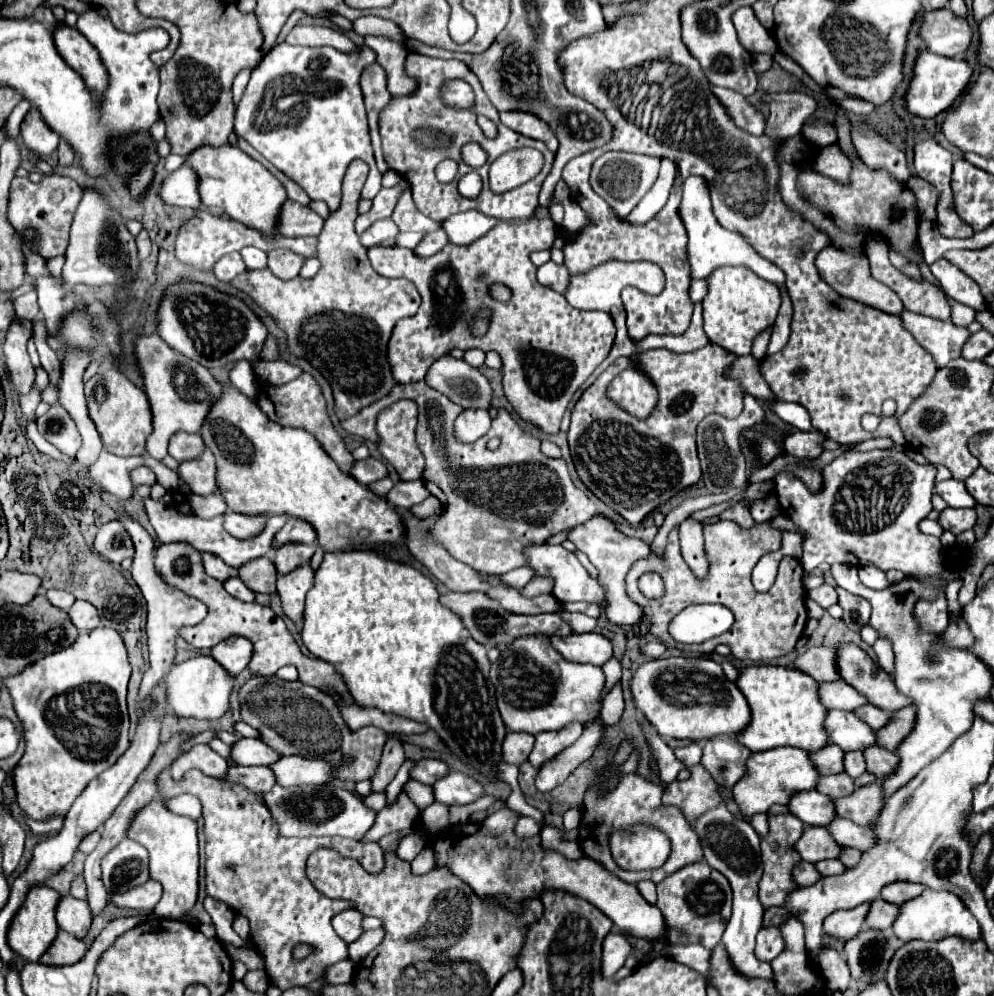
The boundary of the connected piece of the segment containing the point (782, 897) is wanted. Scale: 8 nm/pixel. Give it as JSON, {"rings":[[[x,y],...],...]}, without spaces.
{"rings":[[[770,814],[768,816],[768,836],[760,840],[764,874],[758,884],[760,886],[760,904],[764,910],[772,908],[772,906],[784,906],[788,894],[798,888],[798,884],[792,878],[792,870],[802,860],[794,848],[796,840],[802,836],[802,832],[804,832],[804,824],[794,814],[776,814],[776,816]]]}

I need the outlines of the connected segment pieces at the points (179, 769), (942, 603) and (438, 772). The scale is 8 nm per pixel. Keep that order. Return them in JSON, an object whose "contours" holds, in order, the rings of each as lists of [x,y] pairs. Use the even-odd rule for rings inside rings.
{"contours":[[[[198,744],[192,750],[188,750],[186,754],[182,754],[171,766],[171,776],[174,780],[182,778],[184,772],[188,772],[190,768],[198,768],[208,776],[214,778],[224,778],[228,772],[228,764],[226,760],[216,754],[208,744]]],[[[944,590],[939,592],[938,598],[934,603],[920,600],[916,603],[916,616],[920,618],[920,626],[922,630],[930,630],[930,632],[944,632],[948,626],[948,610],[946,610],[946,598],[944,598]]],[[[418,760],[416,766],[410,770],[410,776],[414,780],[420,780],[422,784],[432,786],[432,782],[444,778],[448,772],[450,768],[442,760]]]]}

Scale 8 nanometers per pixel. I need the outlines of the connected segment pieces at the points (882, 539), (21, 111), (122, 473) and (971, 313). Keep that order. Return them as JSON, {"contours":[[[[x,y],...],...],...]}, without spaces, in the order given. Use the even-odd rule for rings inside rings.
{"contours":[[[[898,450],[844,452],[822,468],[822,478],[822,490],[814,494],[790,472],[776,476],[776,496],[782,512],[808,532],[800,558],[804,571],[812,572],[822,562],[874,564],[885,572],[902,570],[908,576],[938,574],[942,570],[946,552],[942,552],[940,540],[922,534],[918,528],[932,510],[930,498],[936,478],[932,464],[916,464]]],[[[22,98],[22,100],[20,100],[20,104],[18,104],[18,106],[12,110],[12,114],[8,116],[8,124],[6,124],[8,134],[12,134],[12,136],[16,136],[16,134],[18,134],[18,126],[20,126],[20,122],[24,120],[24,116],[26,116],[28,108],[30,108],[30,102],[28,102],[26,98]]],[[[102,450],[100,458],[92,466],[90,474],[94,480],[102,484],[102,488],[110,494],[114,494],[118,500],[130,500],[134,496],[130,470],[144,464],[142,456],[138,458],[120,458],[116,454],[110,454],[108,450]]],[[[952,302],[952,322],[960,324],[960,326],[968,326],[974,320],[976,320],[976,310],[960,306],[958,302]]]]}

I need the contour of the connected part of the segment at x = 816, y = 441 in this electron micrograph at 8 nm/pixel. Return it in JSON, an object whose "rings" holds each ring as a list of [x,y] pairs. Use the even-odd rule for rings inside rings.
{"rings":[[[818,430],[812,432],[796,432],[786,436],[786,452],[798,458],[816,458],[822,454],[822,444],[826,442],[826,436]]]}

